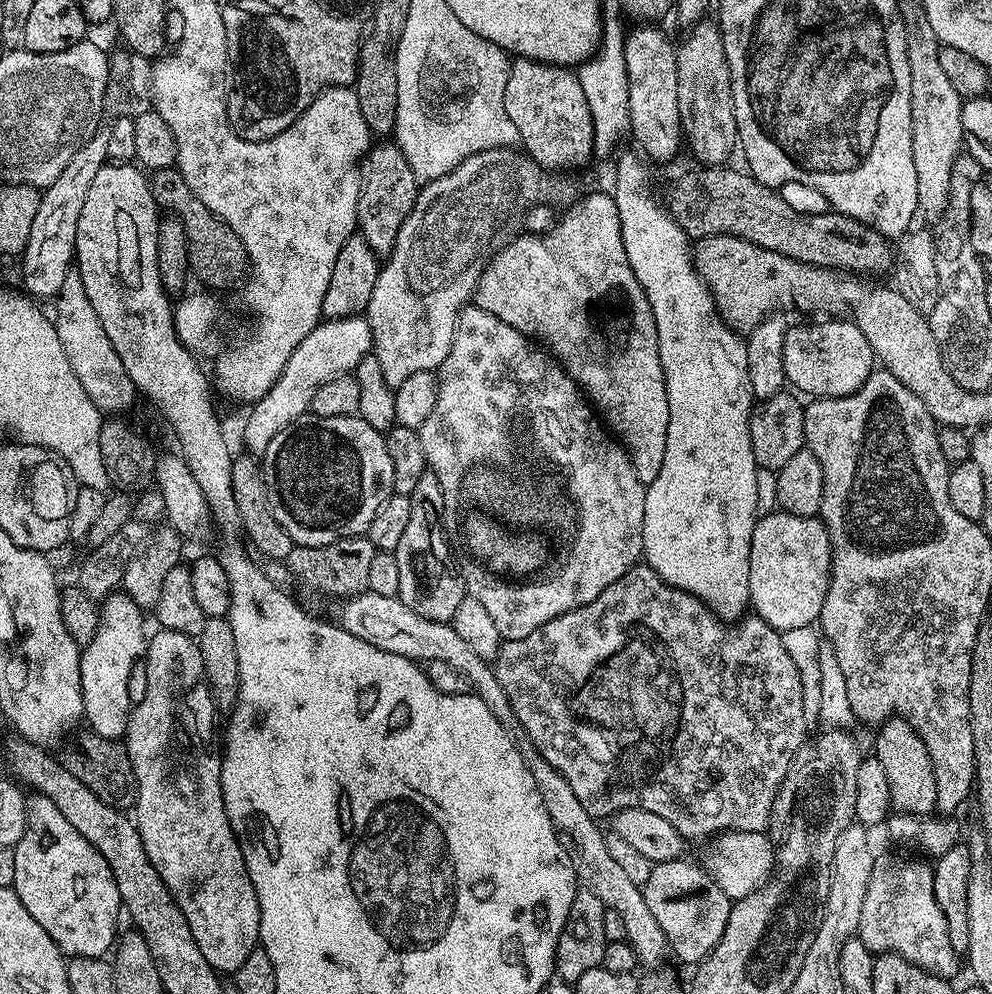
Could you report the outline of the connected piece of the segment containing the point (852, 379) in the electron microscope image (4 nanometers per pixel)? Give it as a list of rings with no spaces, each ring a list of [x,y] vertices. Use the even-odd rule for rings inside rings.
[[[851,319],[821,320],[824,320],[821,324],[789,327],[782,350],[784,379],[797,393],[805,392],[808,398],[854,394],[874,370],[870,342],[866,342],[866,334],[862,334],[862,330],[858,330],[858,326],[852,323]]]

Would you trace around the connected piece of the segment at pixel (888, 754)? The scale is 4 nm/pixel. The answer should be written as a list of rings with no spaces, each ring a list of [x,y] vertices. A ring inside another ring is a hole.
[[[893,716],[891,720],[879,725],[876,736],[874,759],[882,762],[890,785],[890,798],[893,809],[905,816],[927,816],[936,812],[938,786],[934,780],[934,766],[930,754],[926,752],[926,742],[910,726],[903,716]]]

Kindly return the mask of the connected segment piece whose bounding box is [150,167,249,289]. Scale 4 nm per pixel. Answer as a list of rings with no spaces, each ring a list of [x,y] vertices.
[[[175,167],[157,168],[151,173],[152,197],[157,209],[171,214],[182,222],[188,239],[188,266],[193,273],[200,275],[200,280],[209,289],[228,288],[235,280],[243,281],[249,271],[248,255],[241,246],[238,234],[230,226],[222,223],[205,204],[198,199],[198,194],[186,186],[186,178]]]

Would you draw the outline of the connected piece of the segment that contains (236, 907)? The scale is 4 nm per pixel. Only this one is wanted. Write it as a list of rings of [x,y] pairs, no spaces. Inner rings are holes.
[[[156,630],[156,633],[151,633],[146,649],[146,655],[142,660],[142,672],[144,668],[144,701],[137,703],[133,707],[132,715],[128,718],[128,730],[126,733],[126,747],[130,754],[130,762],[134,766],[134,774],[136,775],[136,802],[134,805],[134,823],[138,834],[142,838],[142,846],[146,846],[146,854],[150,854],[150,862],[154,862],[154,870],[158,870],[158,878],[162,878],[162,882],[166,882],[166,886],[170,890],[170,894],[174,898],[174,902],[178,902],[178,910],[182,910],[182,914],[186,914],[186,922],[190,922],[190,934],[194,934],[194,942],[198,942],[198,950],[202,950],[203,956],[206,958],[206,962],[210,962],[210,966],[216,969],[217,973],[234,974],[238,970],[238,966],[242,966],[242,962],[246,962],[246,958],[250,958],[250,954],[260,942],[260,907],[258,906],[258,894],[254,894],[254,882],[250,882],[250,874],[246,870],[246,862],[244,861],[244,855],[240,849],[240,843],[238,838],[234,834],[234,830],[230,826],[230,822],[226,818],[226,806],[222,802],[222,778],[220,777],[220,758],[221,753],[218,751],[218,740],[215,740],[216,736],[216,716],[218,717],[217,709],[214,707],[212,702],[212,695],[208,689],[208,682],[204,679],[204,667],[202,666],[202,654],[200,653],[200,645],[193,637],[187,636],[186,634],[178,634],[177,632],[170,632],[167,630]]]

